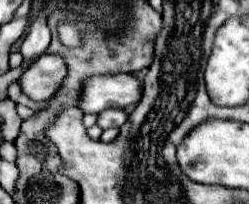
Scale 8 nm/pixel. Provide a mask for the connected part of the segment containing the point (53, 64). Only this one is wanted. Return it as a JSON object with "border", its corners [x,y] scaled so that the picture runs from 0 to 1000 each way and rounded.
{"border":[[[177,260],[80,377],[80,417],[88,417],[88,446],[120,485],[201,495],[233,456],[265,358],[273,358],[273,338],[265,338],[265,309],[241,270]]]}

